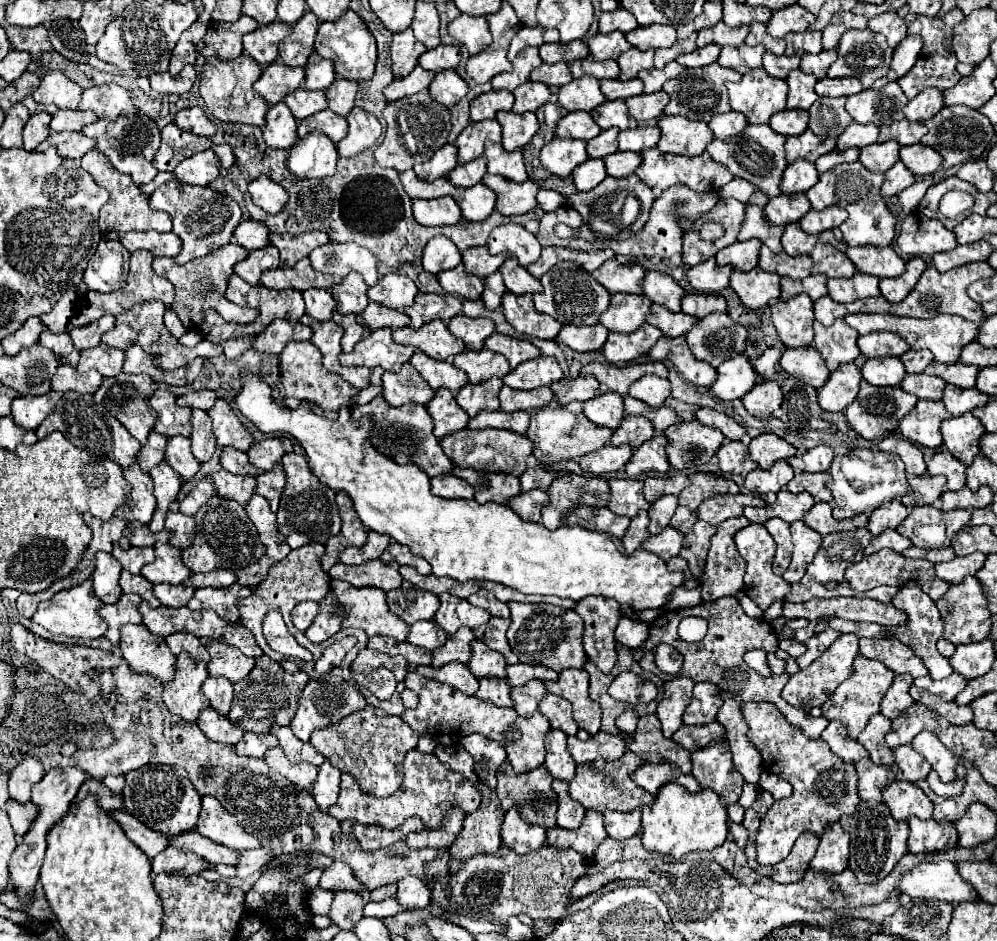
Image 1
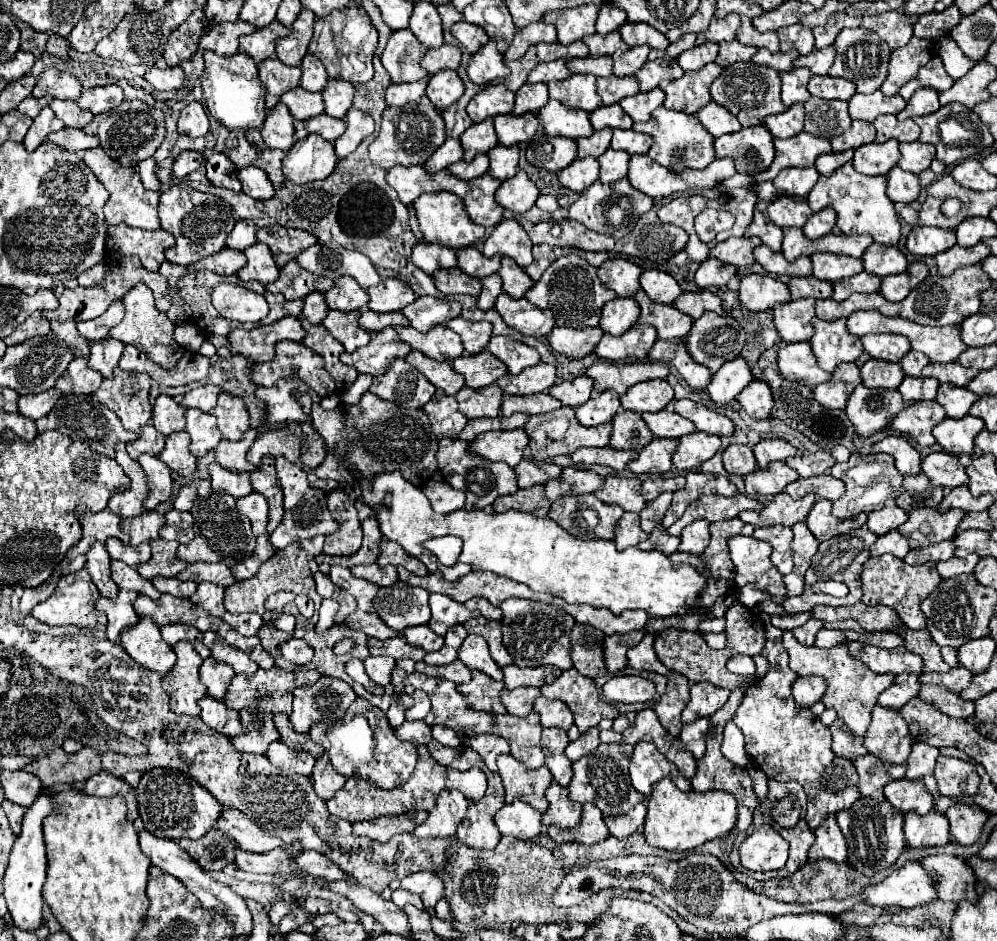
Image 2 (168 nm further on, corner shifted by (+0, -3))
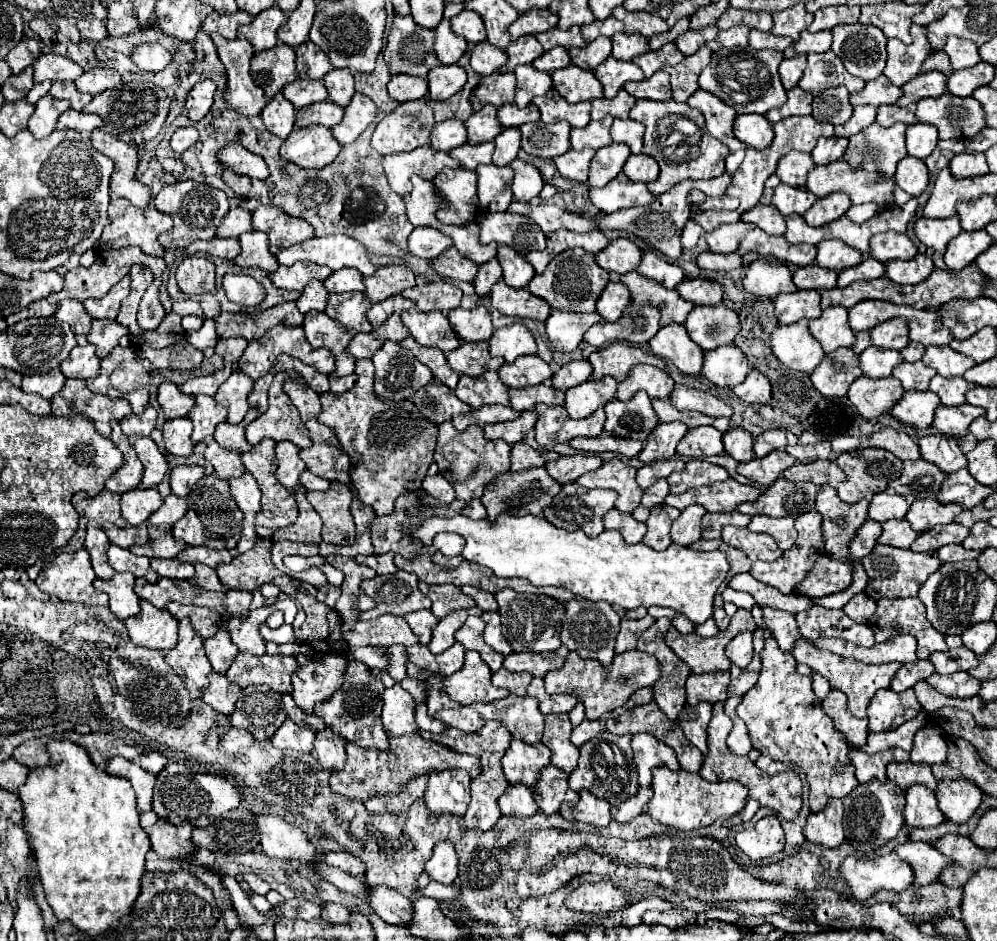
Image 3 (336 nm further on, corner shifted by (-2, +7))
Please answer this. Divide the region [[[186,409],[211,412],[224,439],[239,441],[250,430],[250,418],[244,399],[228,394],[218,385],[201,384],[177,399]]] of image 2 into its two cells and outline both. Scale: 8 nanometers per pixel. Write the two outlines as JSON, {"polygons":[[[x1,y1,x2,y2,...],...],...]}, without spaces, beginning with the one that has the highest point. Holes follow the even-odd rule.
{"polygons":[[[201,384,200,387,193,388,192,391,180,396,177,402,186,409,195,408,208,413,215,407,219,393,222,393,220,386]],[[222,389,211,415,217,419,217,427,224,439,239,441,250,430,250,418,244,399,228,394]]]}

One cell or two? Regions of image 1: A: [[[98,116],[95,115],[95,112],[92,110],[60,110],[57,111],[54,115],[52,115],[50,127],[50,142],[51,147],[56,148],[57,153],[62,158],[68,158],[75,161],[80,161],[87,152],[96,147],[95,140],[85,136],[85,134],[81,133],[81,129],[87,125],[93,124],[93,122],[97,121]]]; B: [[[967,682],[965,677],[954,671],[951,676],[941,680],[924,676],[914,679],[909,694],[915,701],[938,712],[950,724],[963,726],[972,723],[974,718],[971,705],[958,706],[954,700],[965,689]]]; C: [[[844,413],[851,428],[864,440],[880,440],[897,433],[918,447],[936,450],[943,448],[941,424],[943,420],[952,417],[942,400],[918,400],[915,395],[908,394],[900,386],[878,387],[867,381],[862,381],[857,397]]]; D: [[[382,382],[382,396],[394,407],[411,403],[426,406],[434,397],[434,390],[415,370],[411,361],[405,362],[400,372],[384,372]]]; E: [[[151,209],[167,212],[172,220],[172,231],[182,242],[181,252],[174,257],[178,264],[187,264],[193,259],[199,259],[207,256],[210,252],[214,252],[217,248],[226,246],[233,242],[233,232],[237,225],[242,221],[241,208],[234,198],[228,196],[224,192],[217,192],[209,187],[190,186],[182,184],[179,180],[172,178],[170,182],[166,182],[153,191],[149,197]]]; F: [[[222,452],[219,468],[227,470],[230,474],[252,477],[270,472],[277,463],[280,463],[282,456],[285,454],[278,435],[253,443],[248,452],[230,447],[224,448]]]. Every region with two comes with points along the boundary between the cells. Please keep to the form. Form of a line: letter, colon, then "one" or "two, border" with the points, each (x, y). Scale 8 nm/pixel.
A: two, border (79, 131), (63, 130), (56, 132), (53, 130), (51, 132)
B: two, border (913, 685), (934, 693), (947, 701), (953, 701)
C: two, border (918, 400), (900, 420), (897, 432)
D: one
E: one
F: two, border (246, 452), (247, 458), (256, 467), (264, 471)

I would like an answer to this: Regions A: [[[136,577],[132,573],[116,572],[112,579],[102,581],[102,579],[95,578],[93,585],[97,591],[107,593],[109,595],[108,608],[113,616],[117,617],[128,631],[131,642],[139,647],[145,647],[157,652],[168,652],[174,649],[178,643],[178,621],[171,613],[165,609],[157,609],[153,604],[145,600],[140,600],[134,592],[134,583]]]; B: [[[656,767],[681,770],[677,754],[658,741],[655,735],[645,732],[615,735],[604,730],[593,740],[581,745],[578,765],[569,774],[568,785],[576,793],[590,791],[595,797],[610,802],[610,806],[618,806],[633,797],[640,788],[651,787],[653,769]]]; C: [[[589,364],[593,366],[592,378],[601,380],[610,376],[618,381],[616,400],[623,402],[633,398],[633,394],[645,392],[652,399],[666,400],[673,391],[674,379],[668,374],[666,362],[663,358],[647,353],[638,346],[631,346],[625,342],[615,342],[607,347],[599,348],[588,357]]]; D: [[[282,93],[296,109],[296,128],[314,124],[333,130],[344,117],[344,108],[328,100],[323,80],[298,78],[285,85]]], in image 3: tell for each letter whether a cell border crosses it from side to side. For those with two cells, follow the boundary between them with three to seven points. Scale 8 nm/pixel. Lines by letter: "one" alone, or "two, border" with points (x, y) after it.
A: two, border (140, 600), (138, 612), (123, 621)
B: two, border (632, 735), (630, 744), (633, 752), (637, 783), (640, 787)
C: two, border (666, 369), (648, 364), (638, 364), (623, 380), (618, 382)
D: two, border (327, 100), (313, 102), (296, 110)

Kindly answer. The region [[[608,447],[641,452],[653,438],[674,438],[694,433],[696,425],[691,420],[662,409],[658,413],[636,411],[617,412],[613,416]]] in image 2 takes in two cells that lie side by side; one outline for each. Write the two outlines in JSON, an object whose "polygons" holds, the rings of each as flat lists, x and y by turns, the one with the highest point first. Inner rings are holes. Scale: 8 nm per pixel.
{"polygons":[[[662,409,658,413,643,412,642,416,654,438,679,440,683,435,689,435,696,430,696,425,691,420,667,409]],[[628,410,617,412,611,425,608,447,613,449,641,452,643,447,653,441,654,435,647,427,642,413]]]}

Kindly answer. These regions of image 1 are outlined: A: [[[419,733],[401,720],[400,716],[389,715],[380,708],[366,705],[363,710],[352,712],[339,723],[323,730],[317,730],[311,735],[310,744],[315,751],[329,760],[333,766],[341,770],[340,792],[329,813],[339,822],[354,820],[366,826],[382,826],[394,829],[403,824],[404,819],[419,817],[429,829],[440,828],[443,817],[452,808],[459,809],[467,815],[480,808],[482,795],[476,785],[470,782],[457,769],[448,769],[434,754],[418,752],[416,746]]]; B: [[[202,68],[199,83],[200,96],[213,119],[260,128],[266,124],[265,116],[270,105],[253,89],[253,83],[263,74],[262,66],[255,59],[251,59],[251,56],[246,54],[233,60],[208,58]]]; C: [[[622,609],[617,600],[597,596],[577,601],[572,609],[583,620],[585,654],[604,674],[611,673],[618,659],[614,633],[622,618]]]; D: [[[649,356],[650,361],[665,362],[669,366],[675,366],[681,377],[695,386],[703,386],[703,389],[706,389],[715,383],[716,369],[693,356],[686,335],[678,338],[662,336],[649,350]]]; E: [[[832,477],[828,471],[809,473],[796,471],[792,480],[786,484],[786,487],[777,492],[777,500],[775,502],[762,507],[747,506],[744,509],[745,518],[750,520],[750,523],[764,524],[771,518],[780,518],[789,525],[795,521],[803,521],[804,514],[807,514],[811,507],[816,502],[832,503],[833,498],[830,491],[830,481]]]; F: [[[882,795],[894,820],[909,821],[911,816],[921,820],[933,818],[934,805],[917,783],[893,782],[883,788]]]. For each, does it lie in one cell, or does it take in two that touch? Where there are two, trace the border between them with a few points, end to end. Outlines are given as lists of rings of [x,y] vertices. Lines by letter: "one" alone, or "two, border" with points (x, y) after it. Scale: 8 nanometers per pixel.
A: two, border (415, 749), (404, 756), (400, 785), (385, 797), (365, 793), (347, 772), (342, 773)
B: one
C: one
D: one
E: two, border (785, 489), (789, 489), (794, 493), (806, 491), (815, 502)
F: one

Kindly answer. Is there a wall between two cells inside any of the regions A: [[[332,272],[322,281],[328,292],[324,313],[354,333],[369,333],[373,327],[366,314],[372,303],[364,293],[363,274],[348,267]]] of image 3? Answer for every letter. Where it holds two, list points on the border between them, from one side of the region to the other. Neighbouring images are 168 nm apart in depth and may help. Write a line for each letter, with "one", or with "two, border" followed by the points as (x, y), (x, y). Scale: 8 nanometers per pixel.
A: two, border (363, 292), (347, 291), (328, 294)

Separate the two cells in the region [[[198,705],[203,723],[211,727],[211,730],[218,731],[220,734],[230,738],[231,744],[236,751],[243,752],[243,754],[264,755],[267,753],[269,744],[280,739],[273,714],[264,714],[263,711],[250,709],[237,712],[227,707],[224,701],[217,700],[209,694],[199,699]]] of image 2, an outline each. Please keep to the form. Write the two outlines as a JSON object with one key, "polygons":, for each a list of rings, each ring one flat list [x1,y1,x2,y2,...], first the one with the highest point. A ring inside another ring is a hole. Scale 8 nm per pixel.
{"polygons":[[[207,694,199,699,200,717,211,730,218,731,228,738,240,733,241,722,237,711,227,707,224,701]],[[246,709,238,712,238,715,241,722,240,733,230,738,236,751,243,754,264,755,269,744,280,739,273,714]]]}

